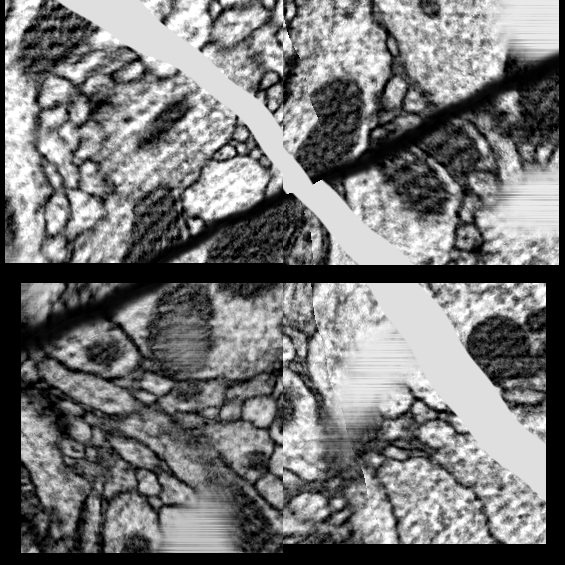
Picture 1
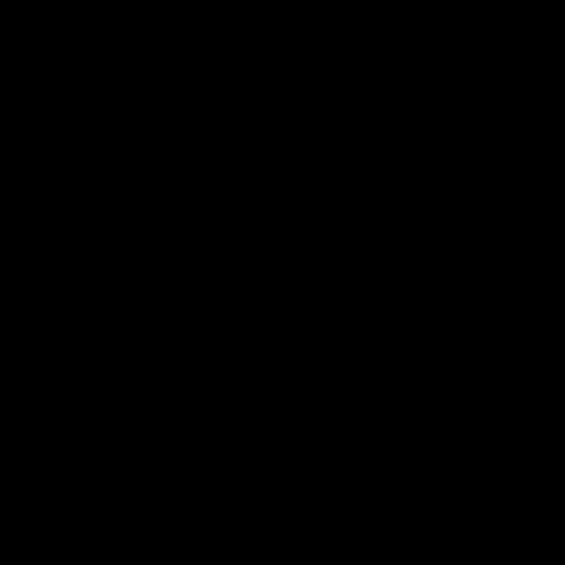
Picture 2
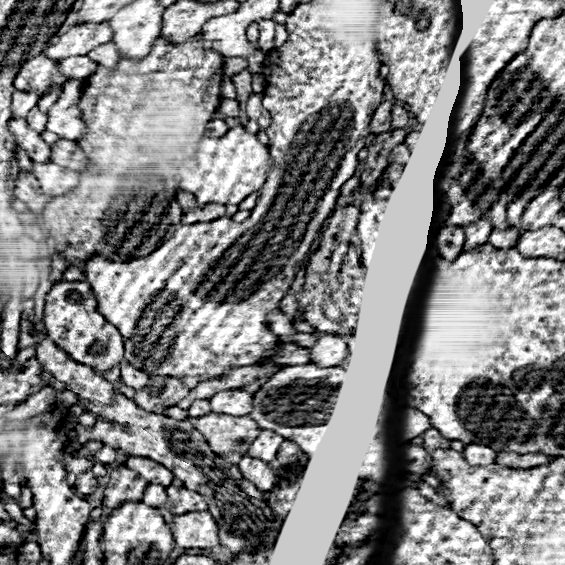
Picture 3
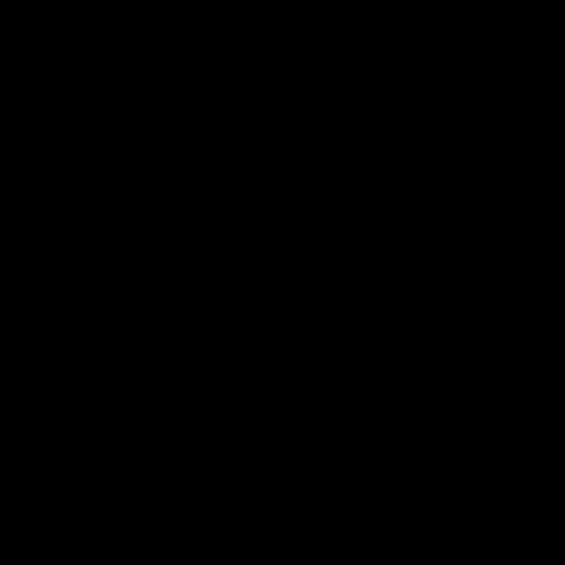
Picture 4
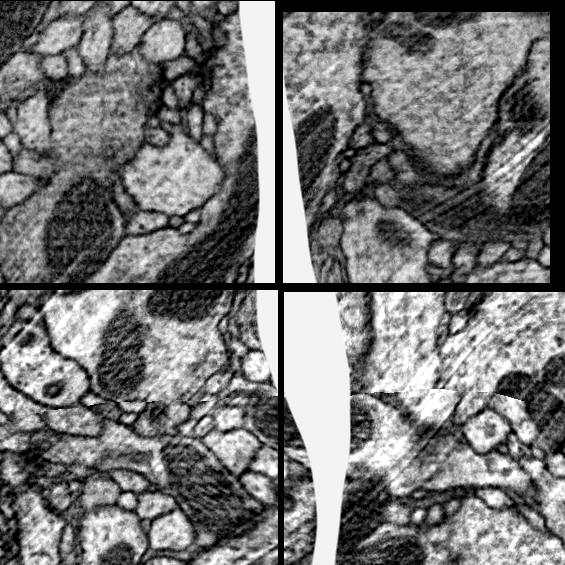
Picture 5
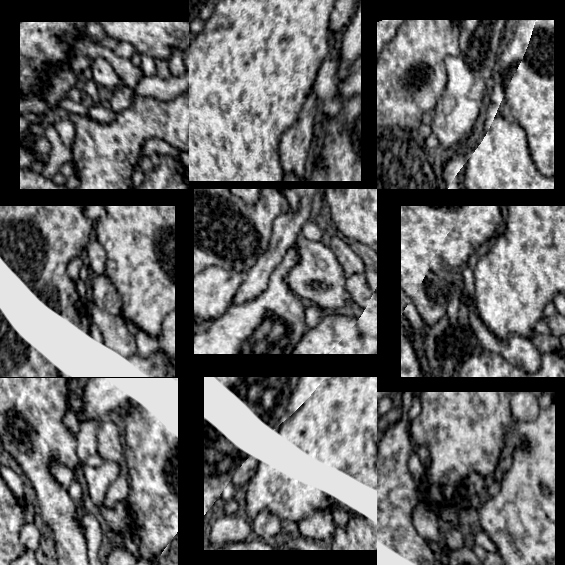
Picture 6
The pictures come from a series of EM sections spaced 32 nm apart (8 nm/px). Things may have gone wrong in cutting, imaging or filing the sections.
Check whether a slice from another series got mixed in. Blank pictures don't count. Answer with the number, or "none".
6

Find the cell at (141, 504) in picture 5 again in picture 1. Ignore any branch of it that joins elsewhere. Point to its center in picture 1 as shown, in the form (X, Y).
(174, 492)

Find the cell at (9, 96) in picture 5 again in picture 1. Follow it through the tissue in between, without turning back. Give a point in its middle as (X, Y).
(58, 91)

